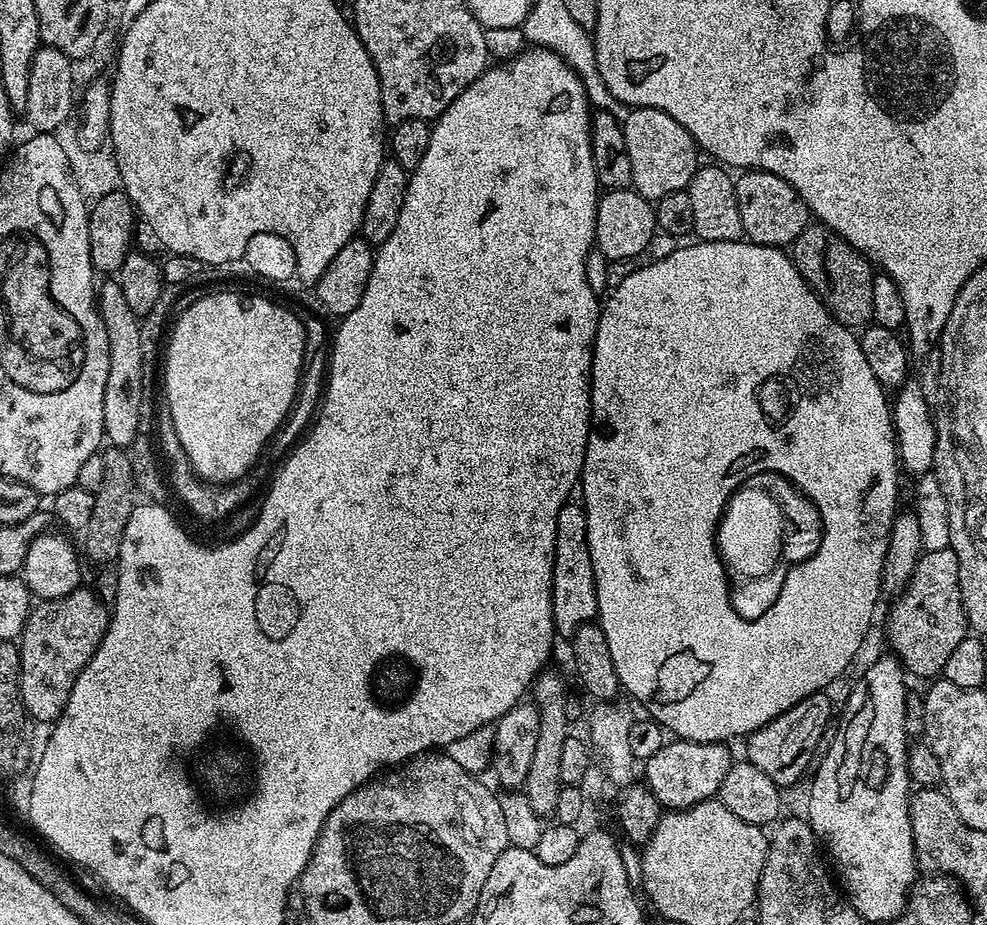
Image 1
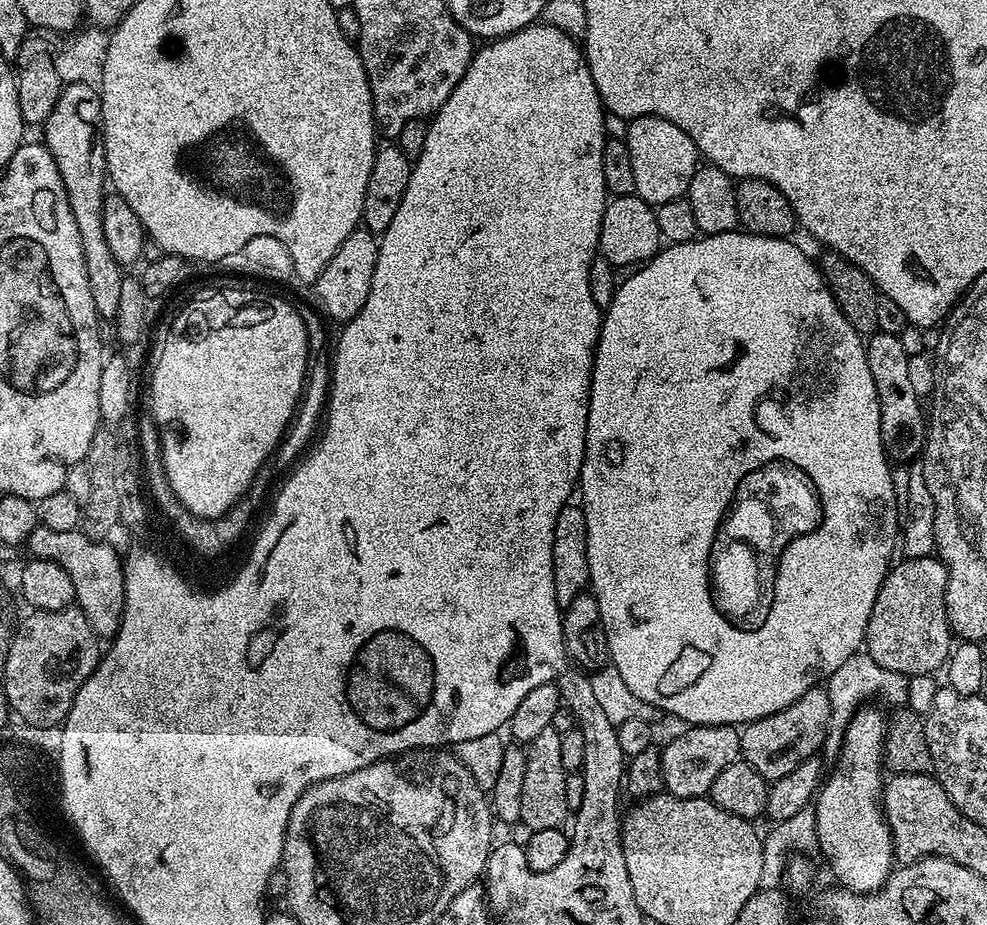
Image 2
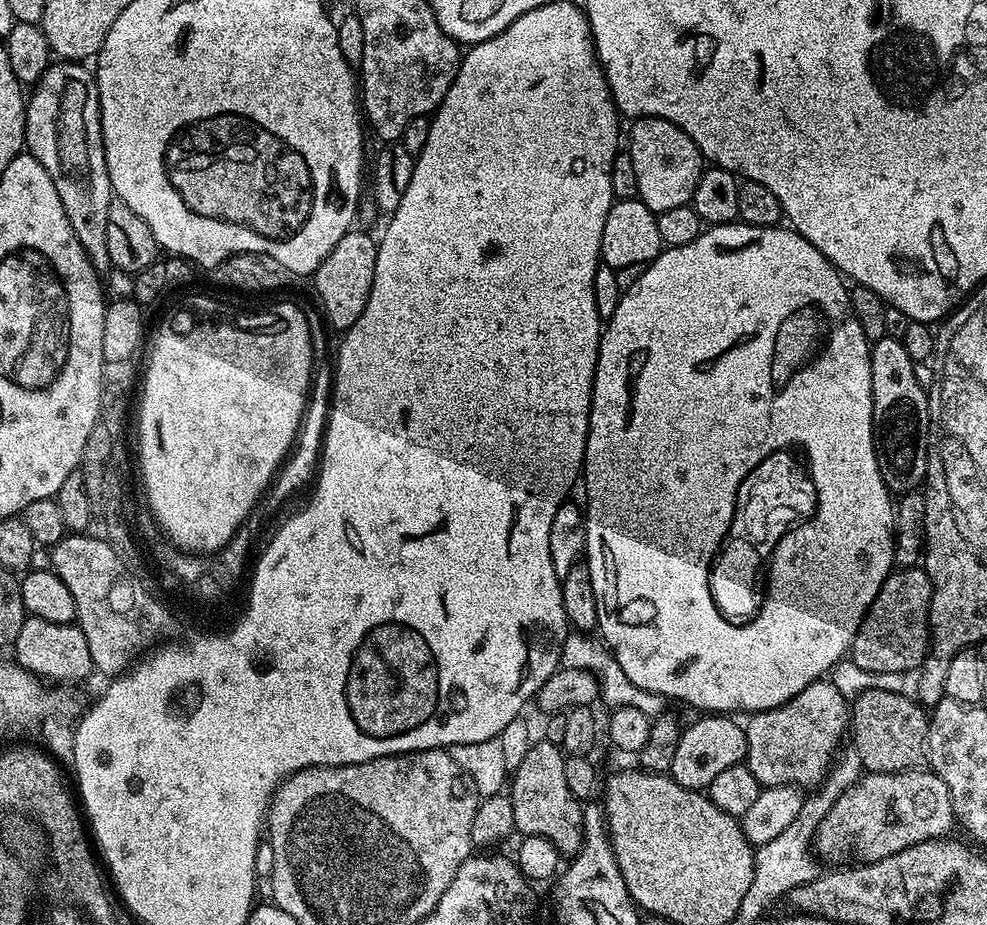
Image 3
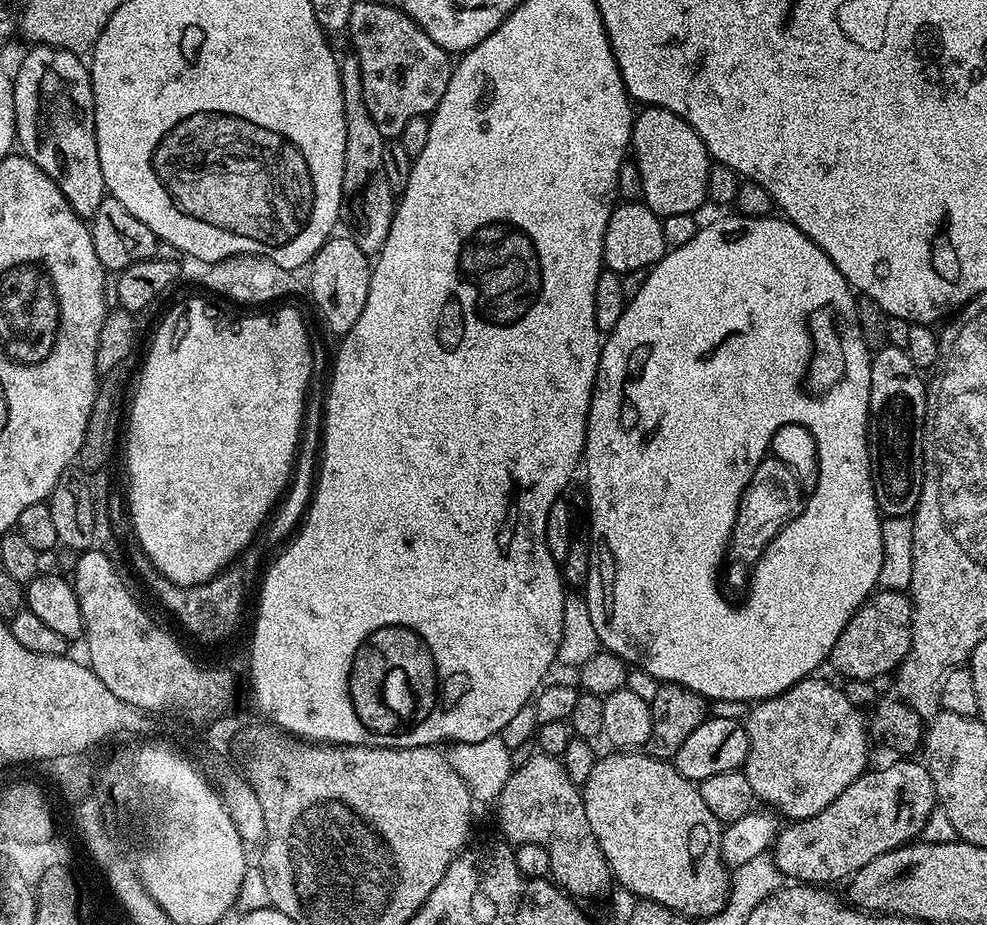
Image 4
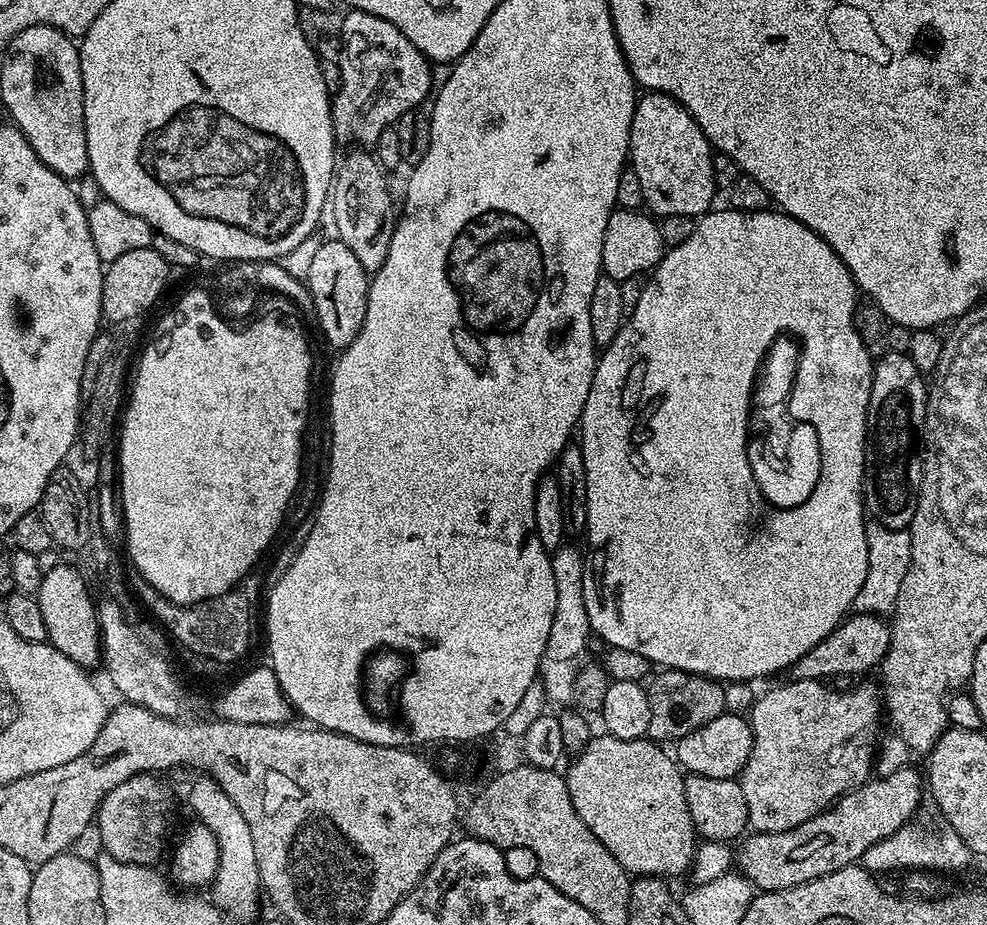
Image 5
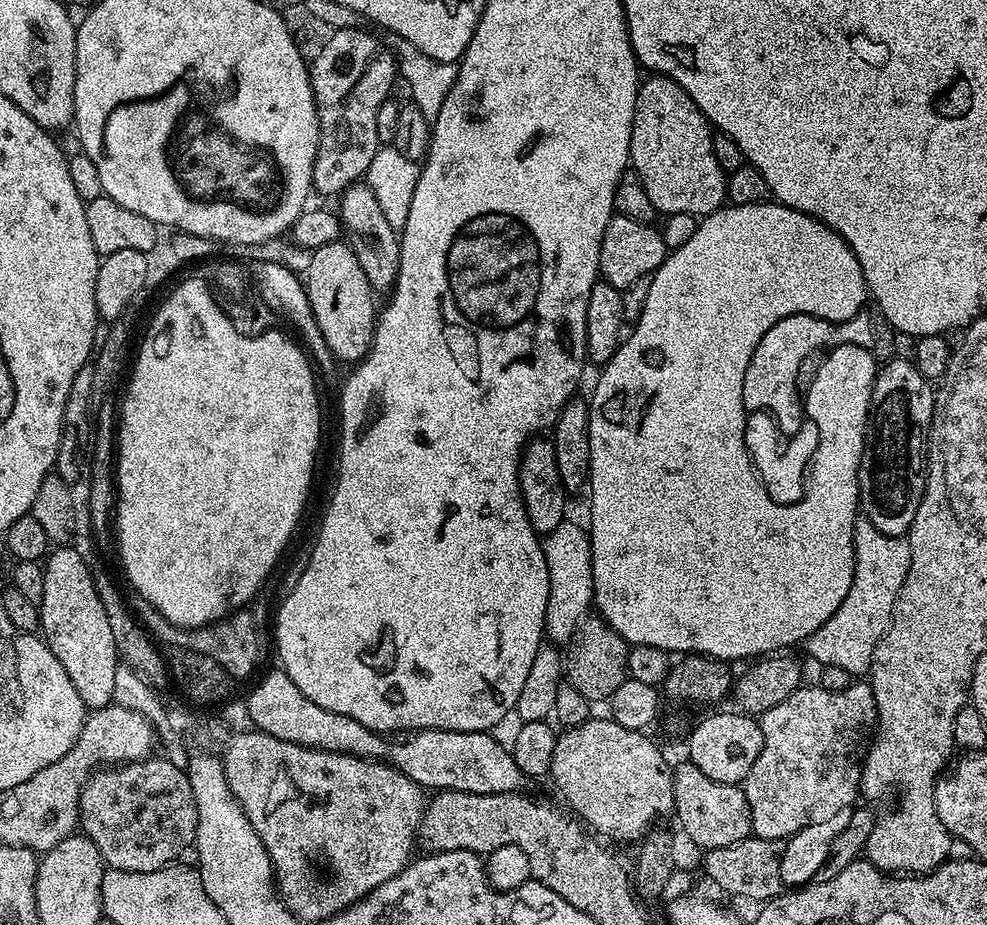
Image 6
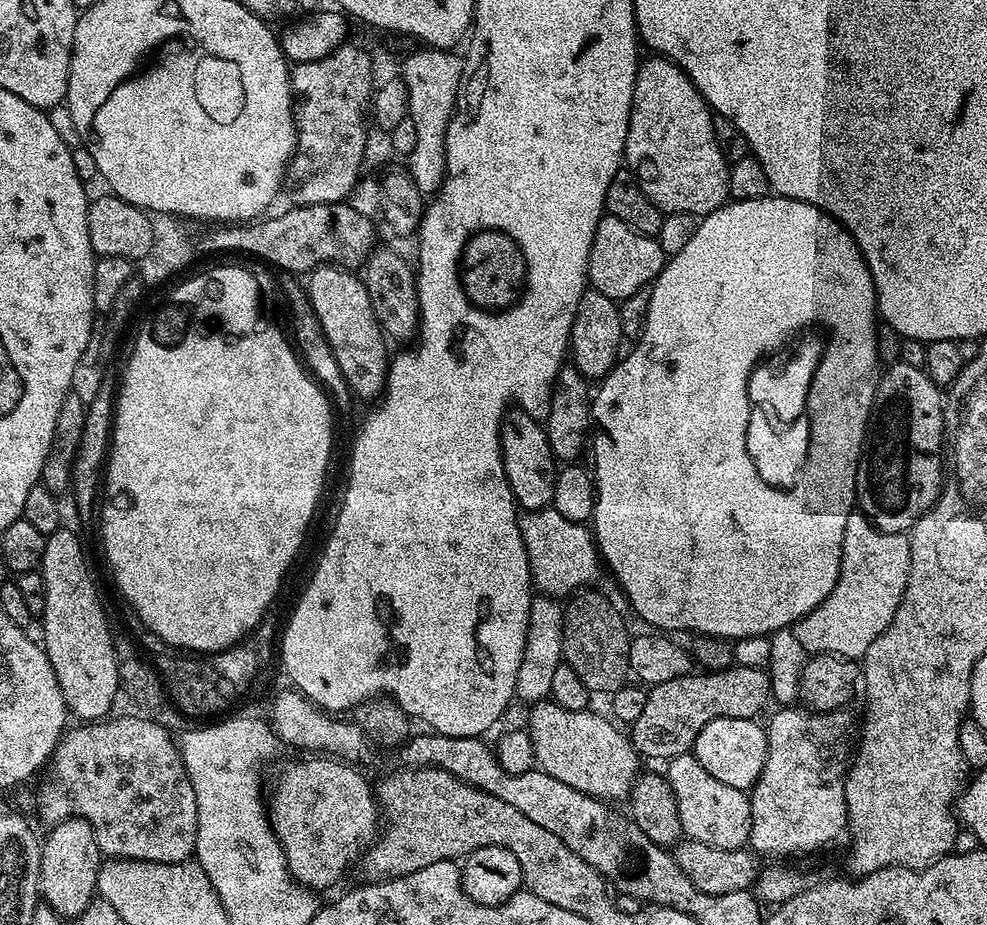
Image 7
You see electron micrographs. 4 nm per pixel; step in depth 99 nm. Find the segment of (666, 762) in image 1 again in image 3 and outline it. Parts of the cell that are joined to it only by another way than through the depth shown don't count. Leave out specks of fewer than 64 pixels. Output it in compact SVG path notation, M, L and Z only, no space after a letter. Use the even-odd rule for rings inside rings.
M704 714L692 725L685 727L680 734L678 751L674 754L674 766L670 773L673 780L682 786L707 790L710 782L727 770L729 766L741 763L748 755L746 728L739 719L728 714Z

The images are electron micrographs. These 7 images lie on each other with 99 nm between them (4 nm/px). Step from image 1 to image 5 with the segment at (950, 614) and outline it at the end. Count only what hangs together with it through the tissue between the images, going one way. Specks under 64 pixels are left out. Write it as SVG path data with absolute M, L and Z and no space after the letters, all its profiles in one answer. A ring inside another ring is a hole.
M852 614L833 630L814 650L806 650L790 669L793 680L827 681L827 676L860 676L879 669L890 646L892 630L889 621L880 614Z

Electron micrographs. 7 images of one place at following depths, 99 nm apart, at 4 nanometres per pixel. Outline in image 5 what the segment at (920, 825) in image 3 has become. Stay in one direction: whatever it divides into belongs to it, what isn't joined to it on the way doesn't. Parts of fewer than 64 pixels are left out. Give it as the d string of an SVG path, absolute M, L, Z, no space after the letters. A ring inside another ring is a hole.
M909 766L889 776L869 778L859 788L841 796L827 812L819 812L814 818L802 822L802 826L781 832L753 831L745 835L739 841L740 853L738 850L734 856L735 867L752 883L753 889L777 892L834 874L834 870L859 862L870 846L889 838L917 815L922 776L916 771L915 767Z

